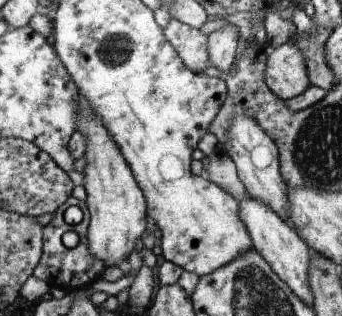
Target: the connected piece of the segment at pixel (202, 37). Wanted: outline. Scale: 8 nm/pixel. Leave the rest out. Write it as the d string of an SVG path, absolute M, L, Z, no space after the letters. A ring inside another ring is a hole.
M171 17L164 34L188 69L202 74L211 67L209 35L180 23L174 17Z

